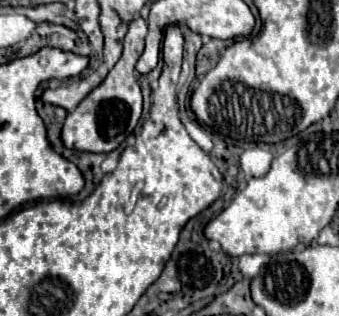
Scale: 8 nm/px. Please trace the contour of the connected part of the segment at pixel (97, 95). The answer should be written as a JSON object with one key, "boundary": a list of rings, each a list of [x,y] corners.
{"boundary":[[[136,17],[126,33],[124,53],[120,61],[112,67],[108,77],[72,113],[68,113],[62,127],[62,141],[66,147],[92,153],[110,153],[134,131],[142,115],[142,91],[136,77],[136,63],[144,51],[146,35],[146,21],[142,17]]]}

